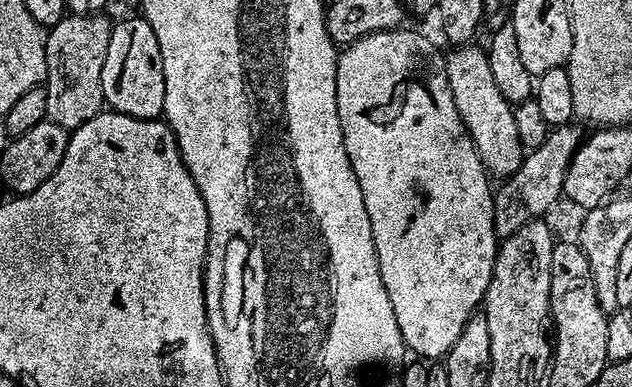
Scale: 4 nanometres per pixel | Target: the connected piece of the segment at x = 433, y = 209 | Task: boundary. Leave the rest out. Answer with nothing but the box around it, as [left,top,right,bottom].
[336,27,498,359]

